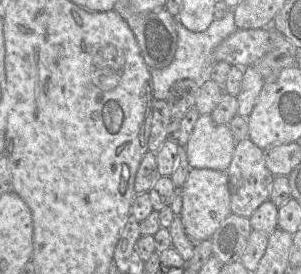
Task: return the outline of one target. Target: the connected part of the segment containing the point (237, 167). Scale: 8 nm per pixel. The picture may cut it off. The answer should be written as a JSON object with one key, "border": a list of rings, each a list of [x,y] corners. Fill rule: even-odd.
{"border":[[[248,137],[238,141],[226,171],[229,180],[231,212],[249,218],[263,202],[270,199],[271,187],[275,177],[266,166],[263,150]]]}

